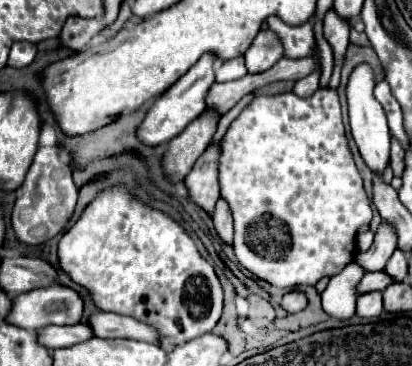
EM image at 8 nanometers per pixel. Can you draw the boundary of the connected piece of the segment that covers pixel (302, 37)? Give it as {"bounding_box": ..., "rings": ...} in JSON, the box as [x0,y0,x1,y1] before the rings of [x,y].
{"bounding_box":[269,16,315,58],"rings":[[[277,16],[269,18],[269,30],[273,30],[283,46],[285,58],[307,58],[315,52],[315,38],[313,28],[303,26],[289,26],[281,22]]]}

